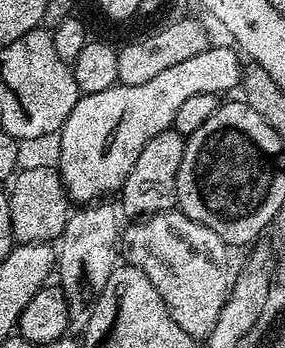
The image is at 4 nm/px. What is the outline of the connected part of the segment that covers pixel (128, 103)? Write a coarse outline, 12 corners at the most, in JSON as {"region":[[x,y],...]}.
{"region":[[211,45],[149,83],[82,94],[57,134],[68,198],[118,194],[185,99],[244,66]]}

